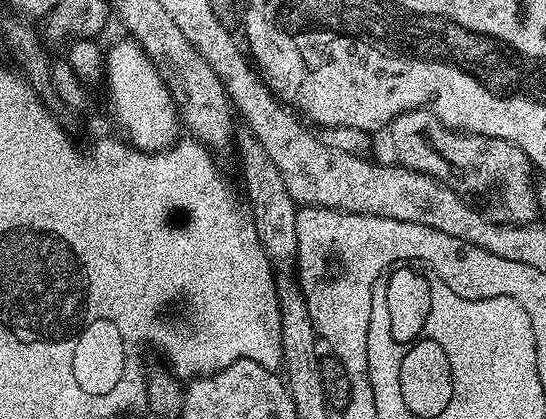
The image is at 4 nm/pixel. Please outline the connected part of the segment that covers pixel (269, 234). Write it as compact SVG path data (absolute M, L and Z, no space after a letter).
M241 125L235 131L235 147L237 143L237 153L241 157L241 175L245 178L245 195L249 198L247 211L251 216L251 222L257 240L260 241L266 256L274 264L292 264L297 257L297 213L298 204L287 193L287 185L283 185L283 177L273 163L270 163L265 150L251 133L251 129Z

